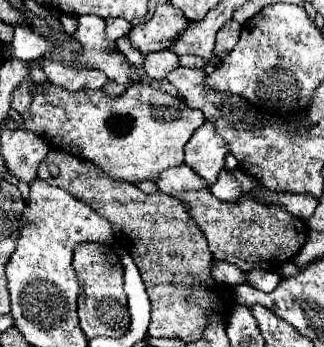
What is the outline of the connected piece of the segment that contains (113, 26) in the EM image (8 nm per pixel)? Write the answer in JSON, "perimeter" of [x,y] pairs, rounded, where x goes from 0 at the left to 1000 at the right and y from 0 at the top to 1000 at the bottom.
{"perimeter":[[[330,52],[330,104],[336,110],[373,110],[373,104],[392,104],[410,81],[404,63],[392,63],[386,52]]]}

